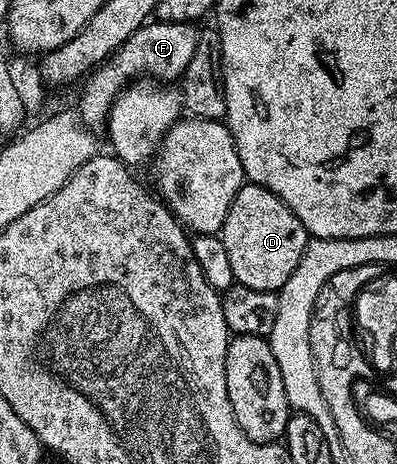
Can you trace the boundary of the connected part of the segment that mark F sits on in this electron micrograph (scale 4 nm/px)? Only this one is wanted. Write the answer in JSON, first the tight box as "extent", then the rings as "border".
{"extent":[76,21,199,131],"border":[[[147,21],[81,83],[82,95],[76,105],[80,121],[90,130],[101,131],[110,116],[112,104],[135,79],[151,78],[159,84],[177,83],[188,68],[188,60],[192,60],[192,52],[196,52],[199,37],[199,27],[192,22]]]}

